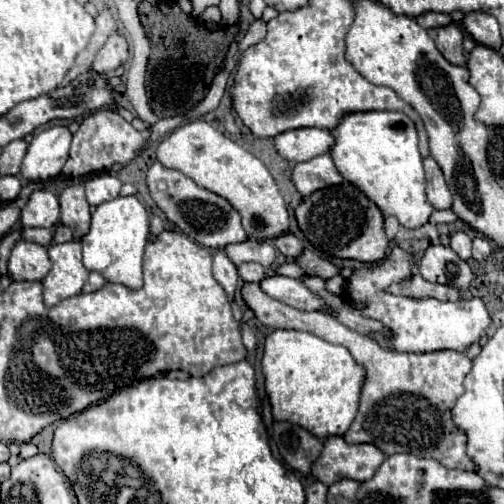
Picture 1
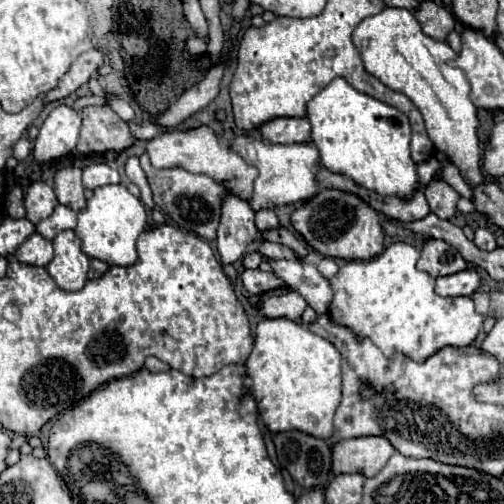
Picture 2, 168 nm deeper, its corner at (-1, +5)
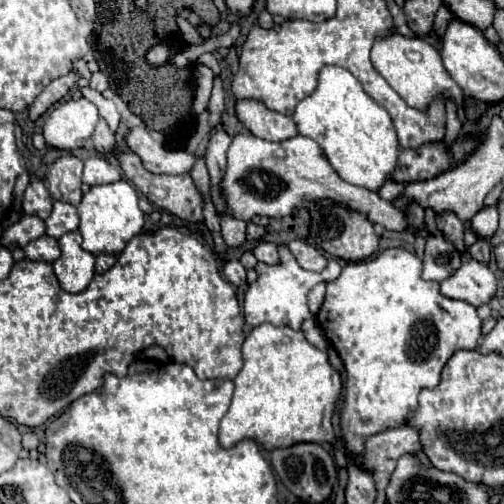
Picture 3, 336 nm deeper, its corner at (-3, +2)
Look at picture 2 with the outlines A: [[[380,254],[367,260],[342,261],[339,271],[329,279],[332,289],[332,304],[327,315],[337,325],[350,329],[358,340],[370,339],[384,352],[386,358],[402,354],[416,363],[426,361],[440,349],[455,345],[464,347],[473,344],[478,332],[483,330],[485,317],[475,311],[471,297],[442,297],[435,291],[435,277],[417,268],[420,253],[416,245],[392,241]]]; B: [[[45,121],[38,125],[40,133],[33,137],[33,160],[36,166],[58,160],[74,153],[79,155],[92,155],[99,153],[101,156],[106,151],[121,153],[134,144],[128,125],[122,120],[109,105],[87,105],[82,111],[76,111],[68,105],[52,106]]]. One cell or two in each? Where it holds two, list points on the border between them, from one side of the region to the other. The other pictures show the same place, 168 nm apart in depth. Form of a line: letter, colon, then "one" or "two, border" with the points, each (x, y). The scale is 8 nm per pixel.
A: one
B: two, border (81, 111), (81, 127), (74, 152)

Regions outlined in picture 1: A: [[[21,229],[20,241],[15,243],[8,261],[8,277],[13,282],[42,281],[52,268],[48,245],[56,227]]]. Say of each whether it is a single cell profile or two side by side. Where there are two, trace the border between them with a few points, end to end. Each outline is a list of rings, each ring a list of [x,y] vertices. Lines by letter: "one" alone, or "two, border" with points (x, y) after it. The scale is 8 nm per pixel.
A: two, border (20, 240), (32, 241), (47, 247)

